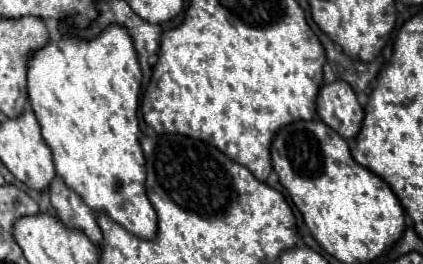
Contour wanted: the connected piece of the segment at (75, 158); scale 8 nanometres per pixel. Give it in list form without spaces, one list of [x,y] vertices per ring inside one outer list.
[[[113,24],[113,26],[109,26],[107,30],[103,30],[101,36],[97,36],[97,38],[91,40],[91,42],[83,42],[83,40],[77,40],[77,38],[61,38],[57,44],[47,44],[45,48],[37,50],[37,52],[33,54],[33,58],[29,60],[27,86],[29,86],[29,102],[31,102],[31,108],[33,108],[35,116],[37,116],[37,122],[41,124],[41,132],[43,132],[45,142],[51,146],[57,176],[63,178],[65,186],[69,186],[69,190],[73,190],[75,194],[79,194],[79,196],[83,198],[83,202],[85,202],[93,212],[107,214],[111,220],[115,220],[117,224],[121,224],[125,230],[129,230],[129,232],[135,234],[137,238],[153,240],[155,234],[157,234],[157,214],[155,214],[155,208],[151,206],[151,202],[149,202],[149,198],[147,198],[147,190],[145,190],[145,176],[147,176],[147,170],[145,170],[145,156],[143,156],[141,144],[137,144],[137,136],[139,136],[137,108],[139,108],[141,80],[143,80],[143,76],[141,76],[141,68],[139,68],[139,62],[137,62],[137,54],[135,54],[131,36],[127,34],[125,28]]]

